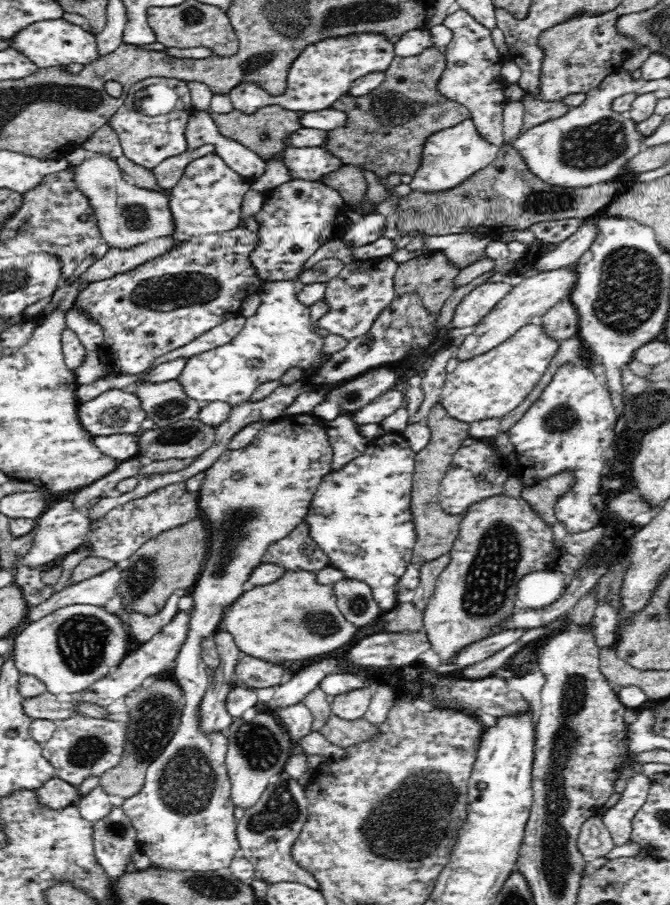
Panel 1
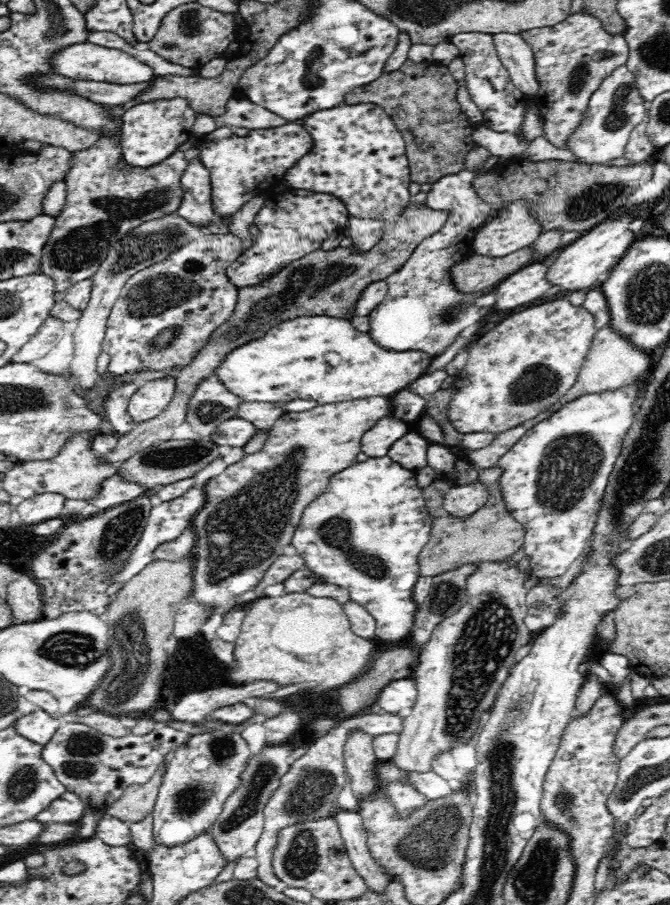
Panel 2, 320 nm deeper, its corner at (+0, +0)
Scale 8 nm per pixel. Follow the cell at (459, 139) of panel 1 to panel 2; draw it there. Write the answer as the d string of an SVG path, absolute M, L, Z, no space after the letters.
M457 174L443 176L438 182L434 183L427 193L424 204L430 210L446 211L448 216L446 216L442 228L422 241L413 251L408 262L385 280L387 283L386 300L369 315L371 326L369 335L382 348L400 352L422 350L434 358L442 354L456 340L456 337L464 328L481 323L491 311L486 307L475 306L472 303L480 296L493 292L493 288L478 292L462 292L456 288L454 279L452 279L452 268L456 264L466 262L466 259L476 254L473 248L474 238L478 228L486 222L491 206L480 200L473 183L463 182Z

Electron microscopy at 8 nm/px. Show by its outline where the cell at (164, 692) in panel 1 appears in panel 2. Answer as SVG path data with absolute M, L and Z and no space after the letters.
M160 766L148 784L134 784L128 788L120 800L105 808L106 815L130 824L140 822L152 814L166 769L167 766Z

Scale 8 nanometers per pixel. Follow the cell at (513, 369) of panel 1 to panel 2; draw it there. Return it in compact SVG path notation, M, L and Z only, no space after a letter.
M568 297L527 308L511 314L467 348L467 363L451 386L448 416L454 428L463 434L491 432L500 434L520 426L553 404L564 403L566 393L576 384L584 359L596 336L596 317L584 306L573 306Z

